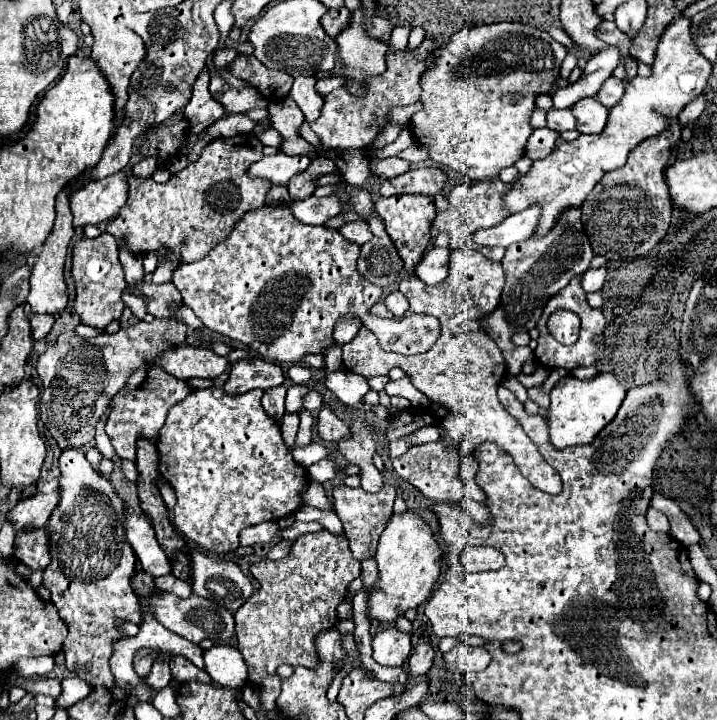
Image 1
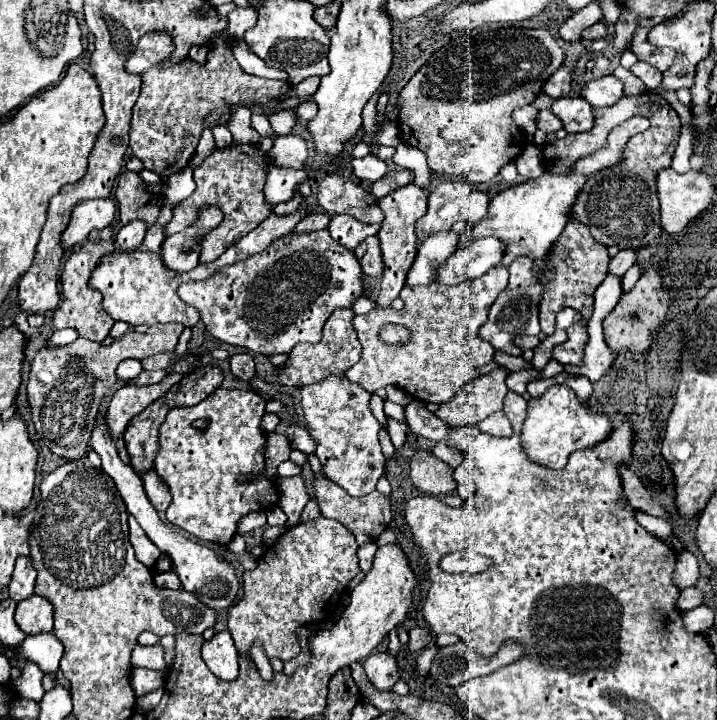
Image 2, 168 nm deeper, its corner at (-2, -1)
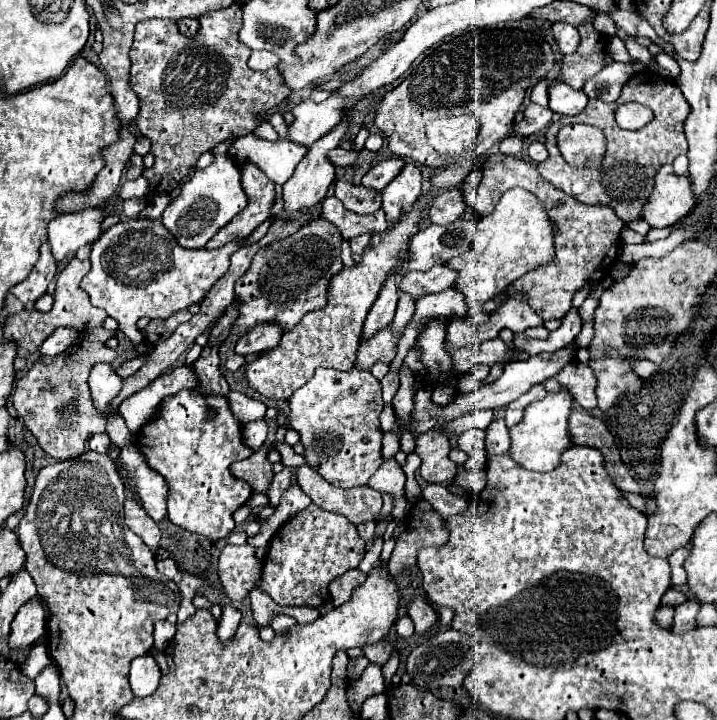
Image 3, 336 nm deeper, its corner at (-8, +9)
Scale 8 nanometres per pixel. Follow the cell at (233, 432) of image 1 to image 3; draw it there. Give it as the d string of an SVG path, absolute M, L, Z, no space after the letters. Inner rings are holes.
M179 390L177 394L163 398L157 416L135 432L135 444L145 456L145 462L167 480L167 516L175 526L209 540L219 540L233 532L233 512L249 500L251 488L247 482L231 476L229 466L251 456L253 452L241 442L241 424L231 414L229 400L225 396L205 396L195 390Z

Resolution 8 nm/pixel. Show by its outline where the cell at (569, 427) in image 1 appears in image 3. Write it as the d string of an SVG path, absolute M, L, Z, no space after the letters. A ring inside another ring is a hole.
M563 388L559 394L547 394L541 402L533 402L527 406L523 422L509 428L511 436L511 456L517 464L525 466L533 472L549 472L557 468L561 452L571 446L571 438L567 434L567 418L571 410L573 398Z

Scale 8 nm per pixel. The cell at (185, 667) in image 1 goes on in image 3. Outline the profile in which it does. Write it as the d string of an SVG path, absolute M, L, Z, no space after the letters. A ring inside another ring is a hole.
M145 654L141 658L135 658L131 662L129 684L131 684L131 692L137 698L151 696L159 686L159 678L161 678L161 670L159 670L157 662L149 654Z

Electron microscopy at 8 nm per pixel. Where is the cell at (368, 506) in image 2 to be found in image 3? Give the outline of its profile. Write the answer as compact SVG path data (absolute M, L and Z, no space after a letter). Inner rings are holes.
M307 464L299 466L297 472L297 484L299 488L321 508L329 512L337 512L345 518L349 518L353 524L361 524L367 520L379 520L381 510L381 494L377 490L371 490L369 486L359 488L337 488L329 482L325 482L313 468Z

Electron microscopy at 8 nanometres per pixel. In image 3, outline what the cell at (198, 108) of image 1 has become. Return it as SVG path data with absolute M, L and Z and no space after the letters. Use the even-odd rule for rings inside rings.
M184 18L177 21L179 31L185 36L195 36L199 29L199 22L197 19Z

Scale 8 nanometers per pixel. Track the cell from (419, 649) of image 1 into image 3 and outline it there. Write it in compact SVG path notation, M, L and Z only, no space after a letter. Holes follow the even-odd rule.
M419 596L413 602L409 602L407 614L411 616L417 634L427 632L435 624L435 620L437 620L437 612L433 610L433 606L427 602L425 596Z

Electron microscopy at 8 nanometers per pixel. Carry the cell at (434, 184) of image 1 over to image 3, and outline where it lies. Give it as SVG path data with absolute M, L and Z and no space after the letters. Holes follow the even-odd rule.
M389 158L389 160L383 160L379 164L375 164L363 178L361 178L361 184L365 188L373 188L373 190L383 190L399 172L401 172L401 166L405 162L401 158Z

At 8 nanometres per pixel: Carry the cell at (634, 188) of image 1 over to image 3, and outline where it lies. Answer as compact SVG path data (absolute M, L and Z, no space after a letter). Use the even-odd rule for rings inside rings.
M653 70L637 72L623 86L623 92L617 102L603 104L601 100L589 100L581 114L561 116L559 122L551 122L545 132L545 138L547 138L545 146L549 150L549 158L543 164L539 164L537 170L555 188L567 192L575 200L585 202L585 204L609 204L609 206L613 206L615 214L623 222L631 222L641 216L641 206L645 204L645 198L649 198L649 194L651 194L651 184L653 184L653 178L655 178L657 170L661 168L661 164L673 164L673 160L677 156L687 154L688 144L686 137L683 136L683 122L687 116L689 116L689 102L685 102L685 96L681 94L681 90L677 90L675 80L669 80L667 76L653 72ZM625 102L639 102L639 104L647 106L649 110L653 110L653 120L637 132L621 130L615 122L615 110L617 110L617 106L621 106ZM573 122L591 124L605 132L607 154L605 154L605 160L599 170L591 170L591 168L577 170L561 158L555 134L561 126L573 124Z

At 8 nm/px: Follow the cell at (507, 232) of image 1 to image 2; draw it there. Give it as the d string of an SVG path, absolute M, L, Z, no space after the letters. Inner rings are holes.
M495 236L475 238L467 248L459 248L443 268L439 268L437 282L459 284L463 280L473 280L483 276L489 268L499 264L505 256L505 246Z

